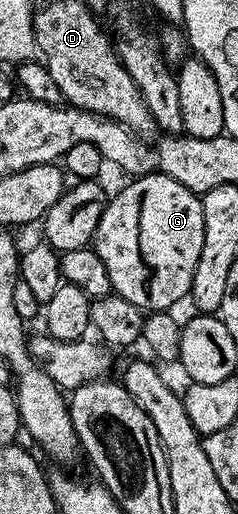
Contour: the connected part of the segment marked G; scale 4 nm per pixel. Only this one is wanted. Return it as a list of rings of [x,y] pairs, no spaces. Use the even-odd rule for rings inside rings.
[[[151,173],[129,180],[123,191],[109,196],[92,249],[104,261],[110,274],[113,294],[142,308],[143,312],[168,311],[180,297],[190,294],[196,265],[204,249],[204,209],[201,198],[170,175]]]

